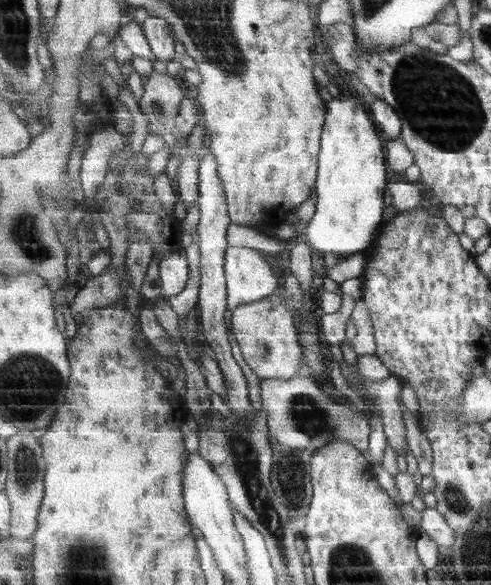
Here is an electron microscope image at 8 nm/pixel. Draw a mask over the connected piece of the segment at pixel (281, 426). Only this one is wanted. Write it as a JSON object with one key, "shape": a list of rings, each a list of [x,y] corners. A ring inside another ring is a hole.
{"shape":[[[312,376],[293,379],[259,379],[262,408],[268,412],[270,433],[283,445],[310,452],[324,448],[333,440],[353,444],[365,457],[370,453],[370,415],[350,405],[335,402],[323,393]]]}

